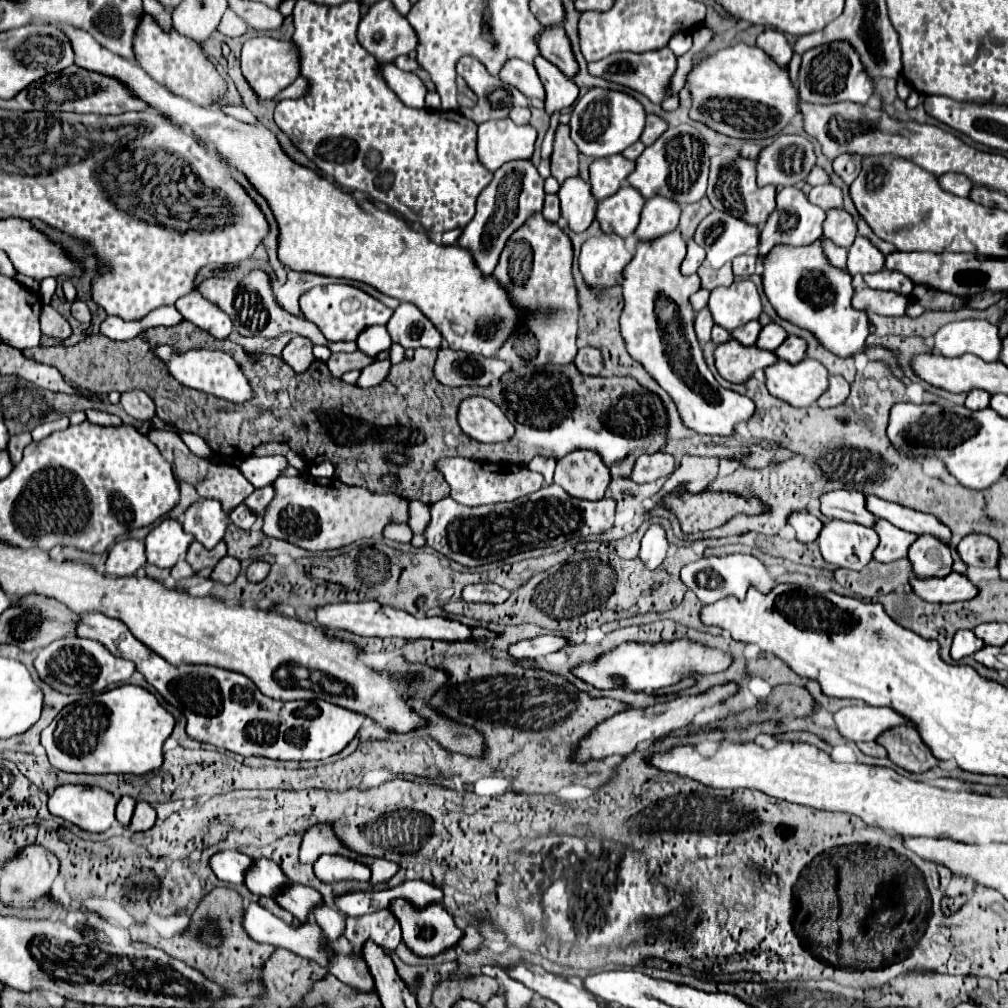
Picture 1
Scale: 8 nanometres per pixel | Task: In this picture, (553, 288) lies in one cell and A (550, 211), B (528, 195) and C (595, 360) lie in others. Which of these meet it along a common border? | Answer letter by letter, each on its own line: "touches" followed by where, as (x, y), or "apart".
A: touches (547, 219)
B: touches (510, 237)
C: touches (576, 354)

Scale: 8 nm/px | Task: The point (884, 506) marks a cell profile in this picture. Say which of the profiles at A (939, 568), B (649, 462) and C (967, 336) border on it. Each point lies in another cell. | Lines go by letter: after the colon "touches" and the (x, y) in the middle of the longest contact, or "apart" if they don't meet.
A: touches (939, 541)
B: apart
C: apart

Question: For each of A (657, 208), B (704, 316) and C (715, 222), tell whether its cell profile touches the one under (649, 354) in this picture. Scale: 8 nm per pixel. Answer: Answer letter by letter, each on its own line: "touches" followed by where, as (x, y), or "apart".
A: touches (659, 236)
B: touches (695, 330)
C: touches (700, 246)

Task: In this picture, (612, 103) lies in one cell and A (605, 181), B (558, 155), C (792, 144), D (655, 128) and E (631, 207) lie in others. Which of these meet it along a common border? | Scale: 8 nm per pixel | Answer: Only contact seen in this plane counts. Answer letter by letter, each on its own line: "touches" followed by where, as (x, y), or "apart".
A: touches (607, 156)
B: touches (572, 139)
C: apart
D: touches (643, 128)
E: apart

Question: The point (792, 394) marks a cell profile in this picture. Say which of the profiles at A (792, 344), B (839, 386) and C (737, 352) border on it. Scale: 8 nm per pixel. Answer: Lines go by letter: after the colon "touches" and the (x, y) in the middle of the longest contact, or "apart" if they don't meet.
A: touches (789, 361)
B: touches (825, 390)
C: touches (771, 364)

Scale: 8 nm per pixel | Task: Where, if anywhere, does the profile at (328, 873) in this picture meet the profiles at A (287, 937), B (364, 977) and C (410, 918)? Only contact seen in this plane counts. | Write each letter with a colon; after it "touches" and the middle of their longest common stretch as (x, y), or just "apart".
A: apart
B: apart
C: apart

